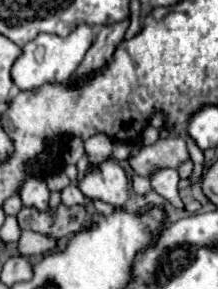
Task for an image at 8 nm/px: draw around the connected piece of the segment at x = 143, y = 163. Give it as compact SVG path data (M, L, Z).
M171 136L159 138L151 146L141 146L139 154L129 158L129 164L137 174L149 178L149 174L159 168L179 168L179 164L185 162L187 158L189 154L185 140L179 136Z

